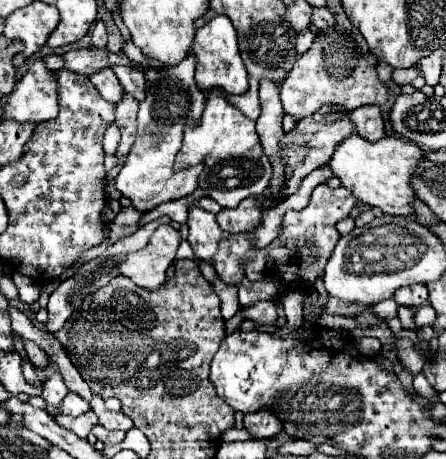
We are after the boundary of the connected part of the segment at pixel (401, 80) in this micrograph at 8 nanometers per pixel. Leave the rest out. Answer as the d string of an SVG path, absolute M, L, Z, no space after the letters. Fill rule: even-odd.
M415 63L413 67L407 67L407 69L393 69L393 81L397 83L397 85L407 85L407 83L411 83L415 77L419 77L421 75L421 69L419 69L419 65Z

